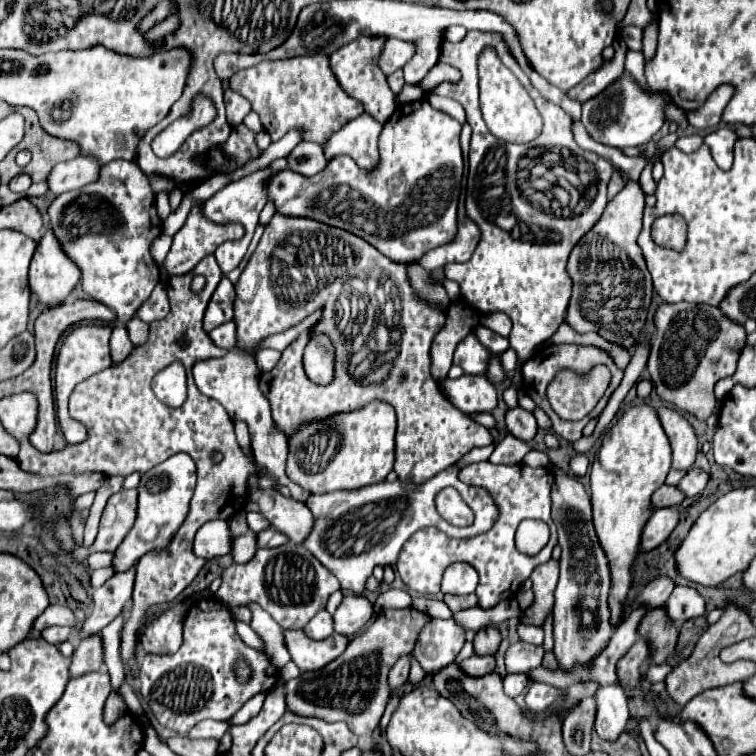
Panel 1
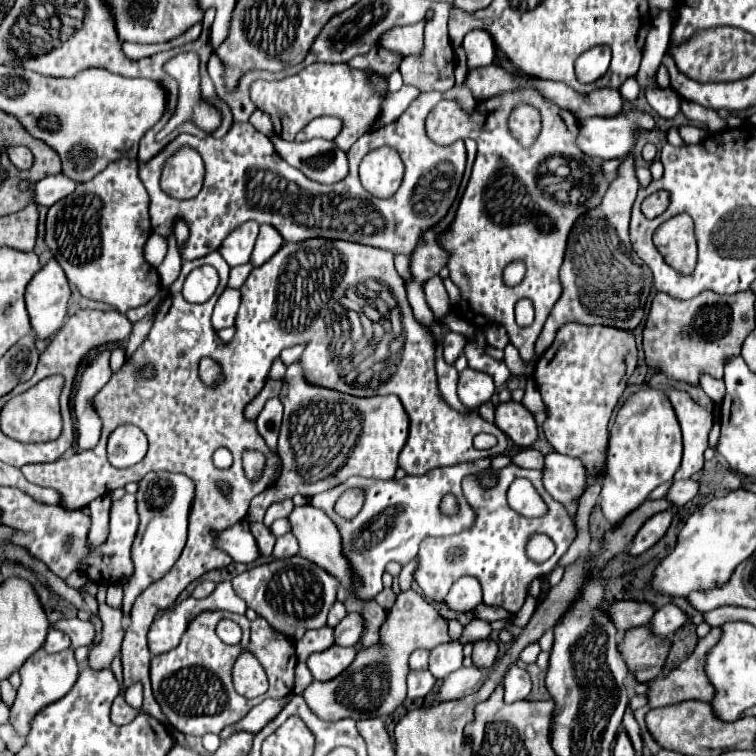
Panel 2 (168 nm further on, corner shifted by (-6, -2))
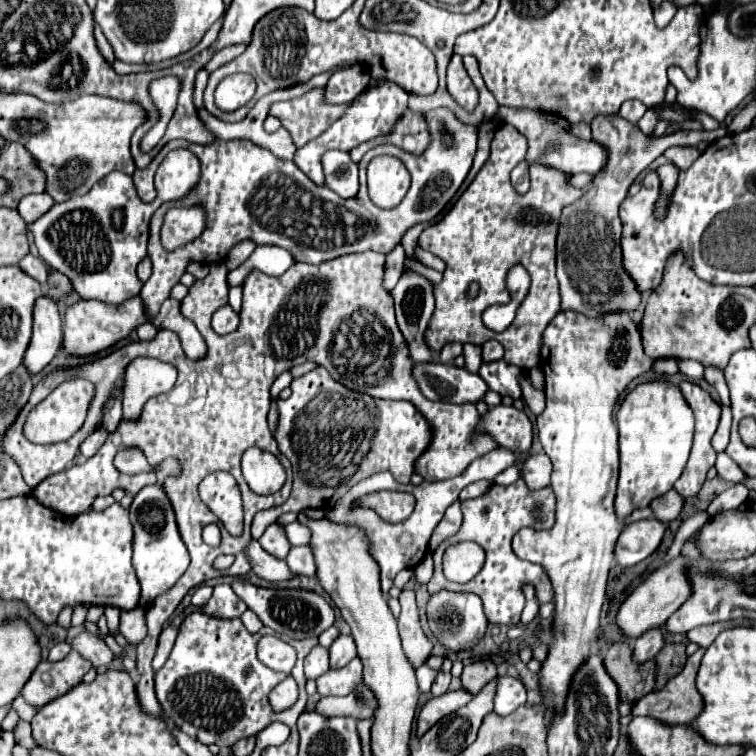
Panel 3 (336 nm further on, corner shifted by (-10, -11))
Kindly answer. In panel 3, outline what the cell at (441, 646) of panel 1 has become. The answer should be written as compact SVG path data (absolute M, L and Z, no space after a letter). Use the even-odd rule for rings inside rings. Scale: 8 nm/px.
M439 671L435 681L433 681L433 689L431 693L437 697L437 695L443 695L447 689L449 689L449 683L451 683L451 673L445 673L445 671Z

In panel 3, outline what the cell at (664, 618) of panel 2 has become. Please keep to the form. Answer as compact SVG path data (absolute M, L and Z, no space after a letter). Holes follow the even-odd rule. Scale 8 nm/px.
M659 627L655 629L649 629L645 631L637 641L635 641L635 647L633 647L633 655L637 661L649 661L653 659L665 645L665 639L663 639L663 633Z

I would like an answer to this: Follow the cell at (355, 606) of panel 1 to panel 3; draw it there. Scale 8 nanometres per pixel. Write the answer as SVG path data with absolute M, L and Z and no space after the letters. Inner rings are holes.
M339 635L333 645L329 647L331 653L331 667L343 667L351 659L357 657L357 645L351 635Z

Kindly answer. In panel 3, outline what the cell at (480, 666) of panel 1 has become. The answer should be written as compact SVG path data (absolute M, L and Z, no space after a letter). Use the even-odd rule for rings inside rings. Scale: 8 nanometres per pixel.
M459 687L457 691L447 691L443 695L439 695L439 697L429 699L425 703L425 707L421 709L421 715L417 719L417 735L423 735L439 719L443 719L445 715L449 715L449 713L465 707L471 699L473 699L473 693L469 693L463 687Z

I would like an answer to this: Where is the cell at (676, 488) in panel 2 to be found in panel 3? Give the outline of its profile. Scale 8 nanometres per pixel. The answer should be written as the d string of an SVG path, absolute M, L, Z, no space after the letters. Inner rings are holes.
M671 489L665 495L657 497L651 503L651 509L655 511L655 517L659 521L663 521L663 523L675 521L681 515L681 511L683 511L683 497L679 497L679 493L675 489Z

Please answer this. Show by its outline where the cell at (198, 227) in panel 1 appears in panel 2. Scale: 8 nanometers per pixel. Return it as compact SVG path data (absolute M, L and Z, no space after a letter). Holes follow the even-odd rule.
M462 46L454 51L457 58L454 87L445 93L433 91L419 94L419 98L411 102L411 106L395 122L361 136L349 150L349 176L331 186L309 180L305 174L301 174L301 170L295 170L295 166L287 166L287 162L275 154L271 140L259 134L251 124L233 124L231 130L219 140L211 136L197 140L191 134L179 134L159 154L155 154L151 162L139 162L139 178L151 196L149 218L153 232L171 234L175 222L181 218L191 232L185 244L185 260L201 258L217 250L227 234L231 234L247 220L275 226L285 242L303 242L307 238L347 240L409 256L417 246L419 236L437 224L451 208L465 170L463 140L457 140L445 148L431 142L425 134L425 118L441 98L458 101L468 113L472 113L476 107L471 90L463 83L467 72L465 51ZM183 144L199 150L207 170L201 192L191 200L175 200L159 188L159 176L165 160ZM385 144L401 154L405 164L405 178L395 196L379 200L367 194L367 190L359 184L357 168L363 152Z

